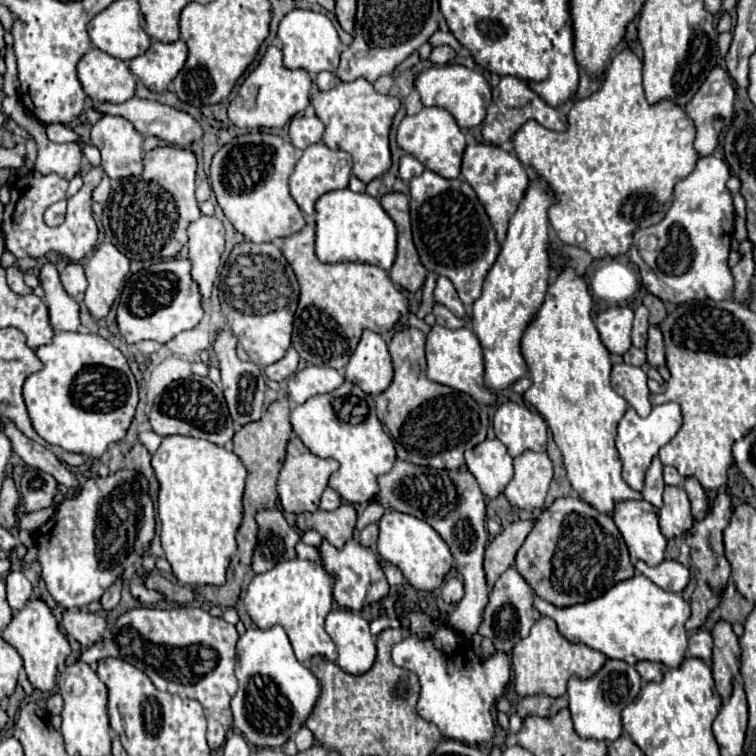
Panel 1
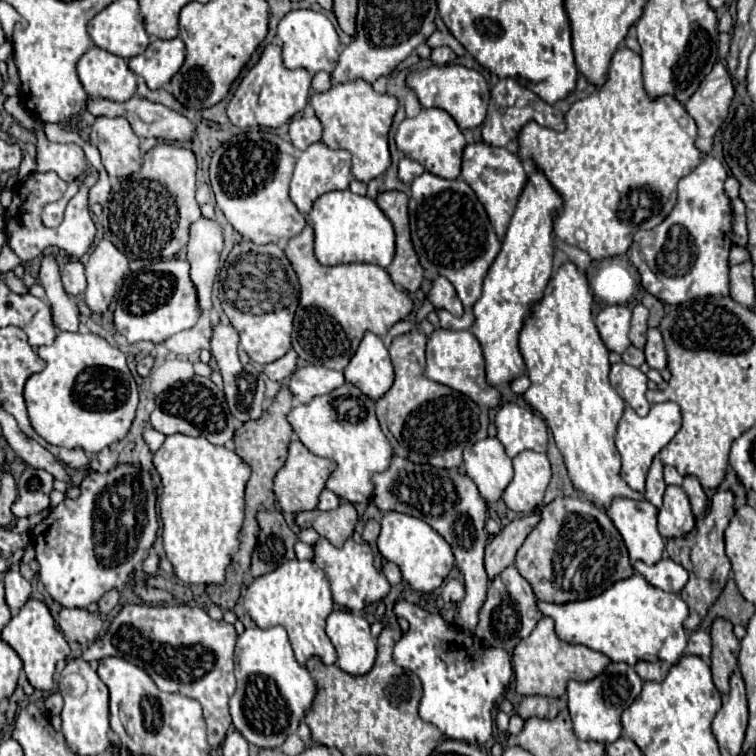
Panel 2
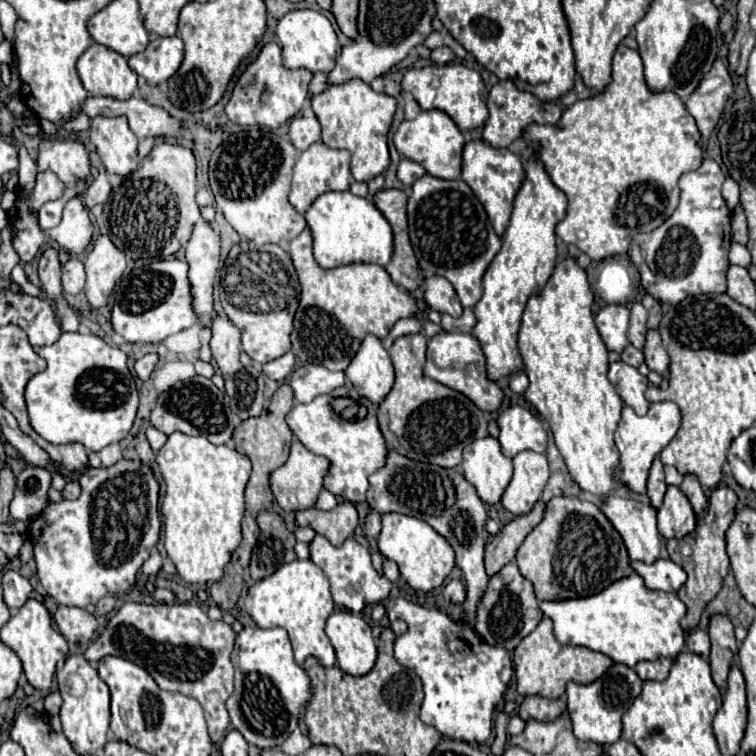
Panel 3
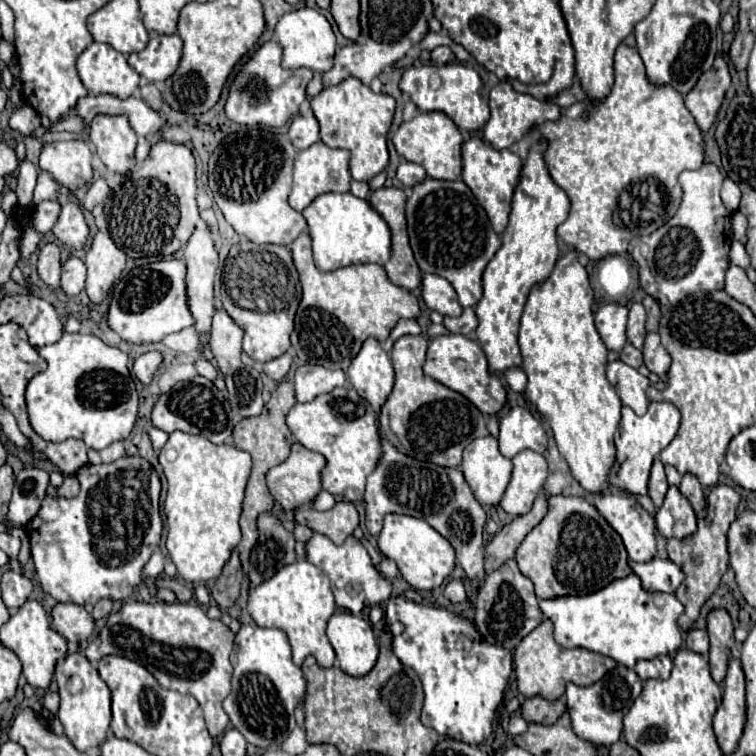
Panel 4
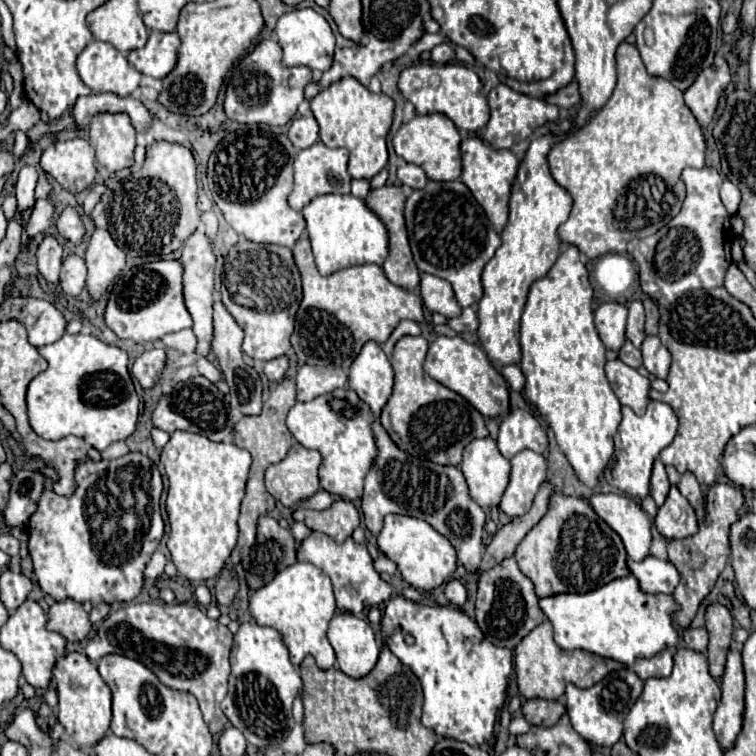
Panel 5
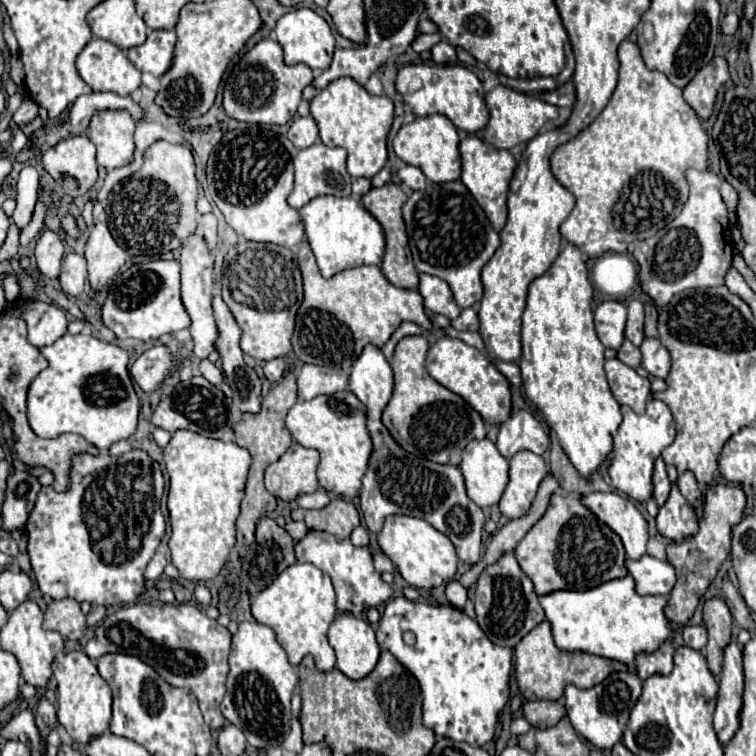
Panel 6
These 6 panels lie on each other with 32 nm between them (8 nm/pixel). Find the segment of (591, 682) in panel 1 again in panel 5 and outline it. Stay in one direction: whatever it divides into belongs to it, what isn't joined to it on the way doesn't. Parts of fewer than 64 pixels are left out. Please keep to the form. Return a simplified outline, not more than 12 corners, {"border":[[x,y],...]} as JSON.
{"border":[[628,668],[590,688],[566,686],[574,730],[594,746],[622,738],[642,694]]}

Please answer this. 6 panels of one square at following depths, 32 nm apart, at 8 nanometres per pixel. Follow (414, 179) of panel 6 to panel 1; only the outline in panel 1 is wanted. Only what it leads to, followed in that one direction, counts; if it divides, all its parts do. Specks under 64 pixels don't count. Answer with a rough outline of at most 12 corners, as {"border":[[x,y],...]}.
{"border":[[410,154],[400,158],[400,176],[404,182],[420,176],[424,166]]}

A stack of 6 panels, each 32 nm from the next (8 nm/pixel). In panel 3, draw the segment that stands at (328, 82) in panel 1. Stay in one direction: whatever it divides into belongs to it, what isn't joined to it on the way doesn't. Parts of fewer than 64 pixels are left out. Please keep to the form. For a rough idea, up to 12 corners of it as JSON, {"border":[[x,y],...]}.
{"border":[[316,72],[310,82],[310,94],[324,92],[328,84],[324,72]]}

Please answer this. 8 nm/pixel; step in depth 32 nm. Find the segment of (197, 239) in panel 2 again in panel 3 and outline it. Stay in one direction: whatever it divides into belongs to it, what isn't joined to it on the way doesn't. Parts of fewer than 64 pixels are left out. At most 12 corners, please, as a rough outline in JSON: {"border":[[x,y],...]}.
{"border":[[198,220],[186,246],[194,308],[210,320],[220,232]]}

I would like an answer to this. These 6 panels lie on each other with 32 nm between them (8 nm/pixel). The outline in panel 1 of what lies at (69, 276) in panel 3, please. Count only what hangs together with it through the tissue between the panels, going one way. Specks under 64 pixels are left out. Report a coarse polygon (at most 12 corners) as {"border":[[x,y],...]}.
{"border":[[70,262],[60,274],[64,290],[72,298],[84,294],[82,264]]}

